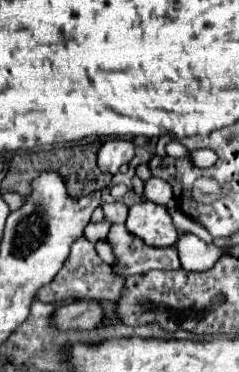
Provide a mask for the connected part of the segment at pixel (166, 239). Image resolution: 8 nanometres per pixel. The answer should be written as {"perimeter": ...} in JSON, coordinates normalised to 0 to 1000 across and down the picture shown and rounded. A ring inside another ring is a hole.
{"perimeter":[[[590,540],[540,562],[531,616],[632,664],[715,664],[749,642],[749,621],[682,551]]]}

